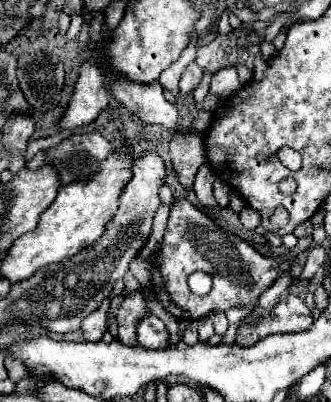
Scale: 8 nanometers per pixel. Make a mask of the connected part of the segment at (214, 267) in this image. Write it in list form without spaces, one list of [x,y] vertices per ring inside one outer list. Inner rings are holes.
[[[185,199],[173,203],[161,255],[151,265],[155,297],[161,301],[167,313],[185,321],[207,317],[211,311],[225,311],[247,305],[255,307],[259,295],[265,293],[279,275],[281,269],[275,259],[263,257],[241,237],[223,231],[203,211]],[[195,271],[203,271],[213,277],[213,287],[205,297],[193,295],[187,287],[187,277]]]

